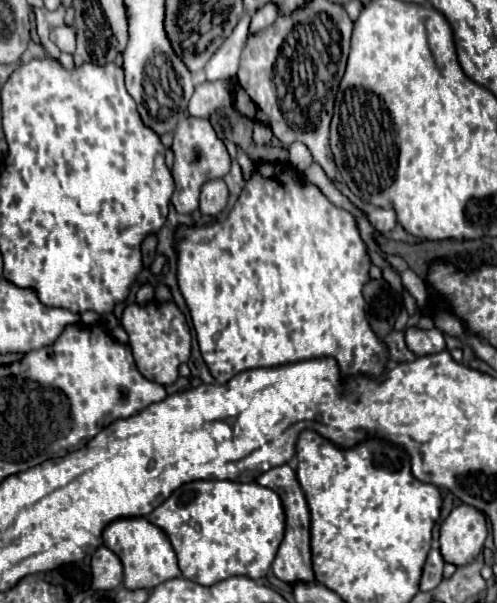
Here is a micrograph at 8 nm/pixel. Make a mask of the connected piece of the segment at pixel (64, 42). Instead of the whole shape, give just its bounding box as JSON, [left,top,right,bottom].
[52,26,76,54]

